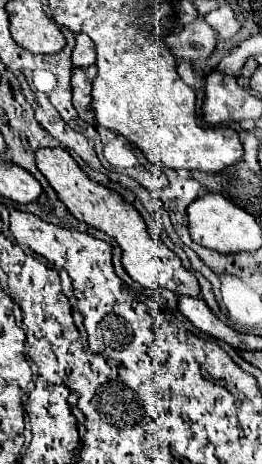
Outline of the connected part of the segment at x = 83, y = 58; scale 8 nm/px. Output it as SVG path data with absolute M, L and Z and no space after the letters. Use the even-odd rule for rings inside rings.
M75 33L75 47L71 53L73 65L93 65L96 61L96 53L93 42L83 33Z

